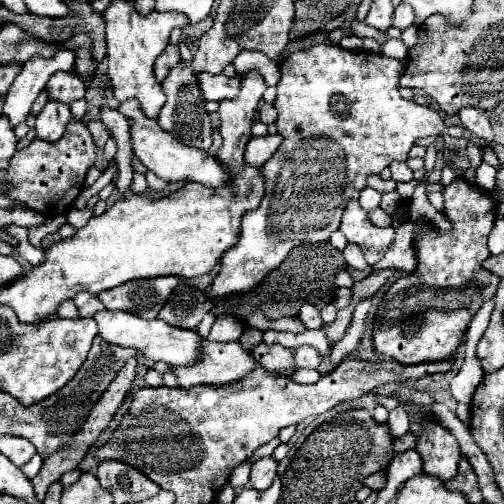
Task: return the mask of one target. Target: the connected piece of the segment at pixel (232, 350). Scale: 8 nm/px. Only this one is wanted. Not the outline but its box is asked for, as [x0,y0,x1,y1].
[172,341,258,389]

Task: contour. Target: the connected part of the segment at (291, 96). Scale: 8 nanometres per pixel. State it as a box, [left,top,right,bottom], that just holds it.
[206,45,448,301]

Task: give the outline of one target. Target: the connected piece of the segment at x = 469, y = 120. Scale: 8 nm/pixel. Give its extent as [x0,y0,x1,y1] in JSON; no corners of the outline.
[458,107,494,141]

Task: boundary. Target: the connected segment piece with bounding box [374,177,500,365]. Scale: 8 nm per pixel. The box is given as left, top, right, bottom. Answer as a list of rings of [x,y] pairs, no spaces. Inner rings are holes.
[[[462,177],[444,187],[442,195],[444,215],[452,229],[438,231],[434,225],[414,225],[418,265],[388,289],[374,319],[376,351],[404,365],[434,363],[454,355],[464,345],[466,329],[474,317],[474,311],[456,309],[456,305],[482,305],[496,295],[500,283],[498,275],[482,267],[490,257],[486,237],[496,221],[494,199],[488,191],[470,187]]]

